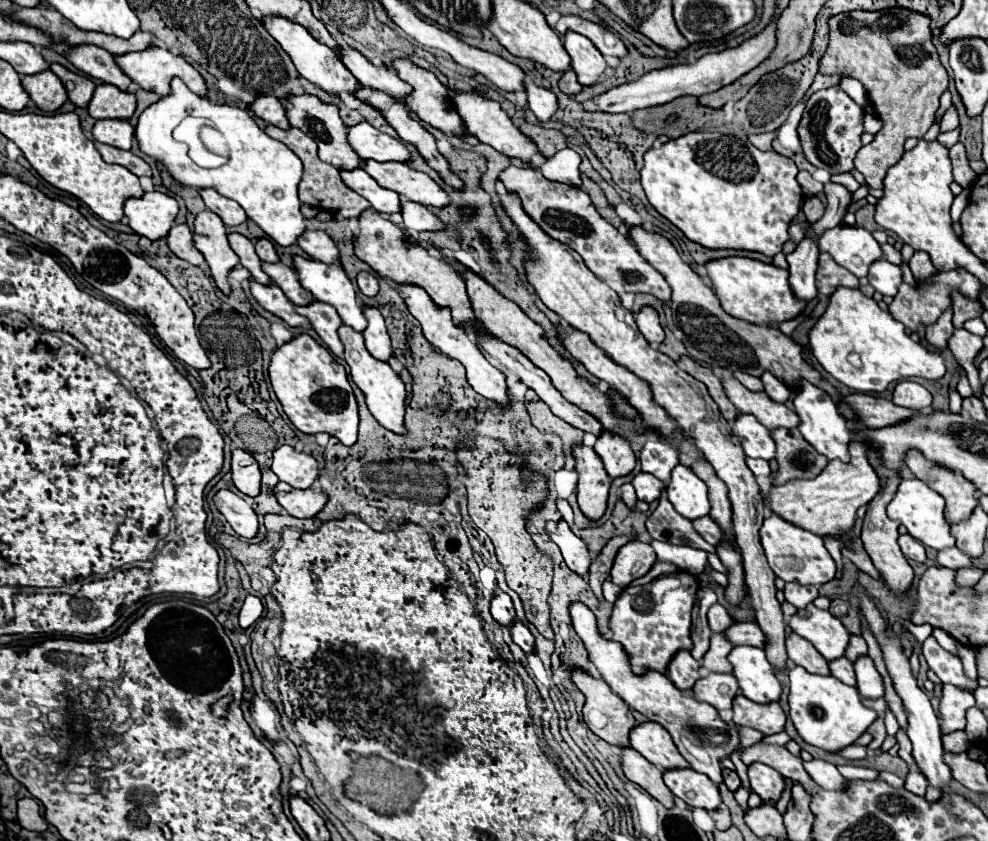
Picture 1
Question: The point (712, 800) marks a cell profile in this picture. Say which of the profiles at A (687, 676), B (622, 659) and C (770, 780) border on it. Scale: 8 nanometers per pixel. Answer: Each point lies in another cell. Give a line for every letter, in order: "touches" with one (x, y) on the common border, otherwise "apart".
A: apart
B: touches (704, 774)
C: apart

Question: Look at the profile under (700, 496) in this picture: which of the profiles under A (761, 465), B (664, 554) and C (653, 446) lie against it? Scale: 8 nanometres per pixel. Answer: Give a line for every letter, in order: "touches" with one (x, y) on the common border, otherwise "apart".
A: apart
B: apart
C: touches (671, 472)

